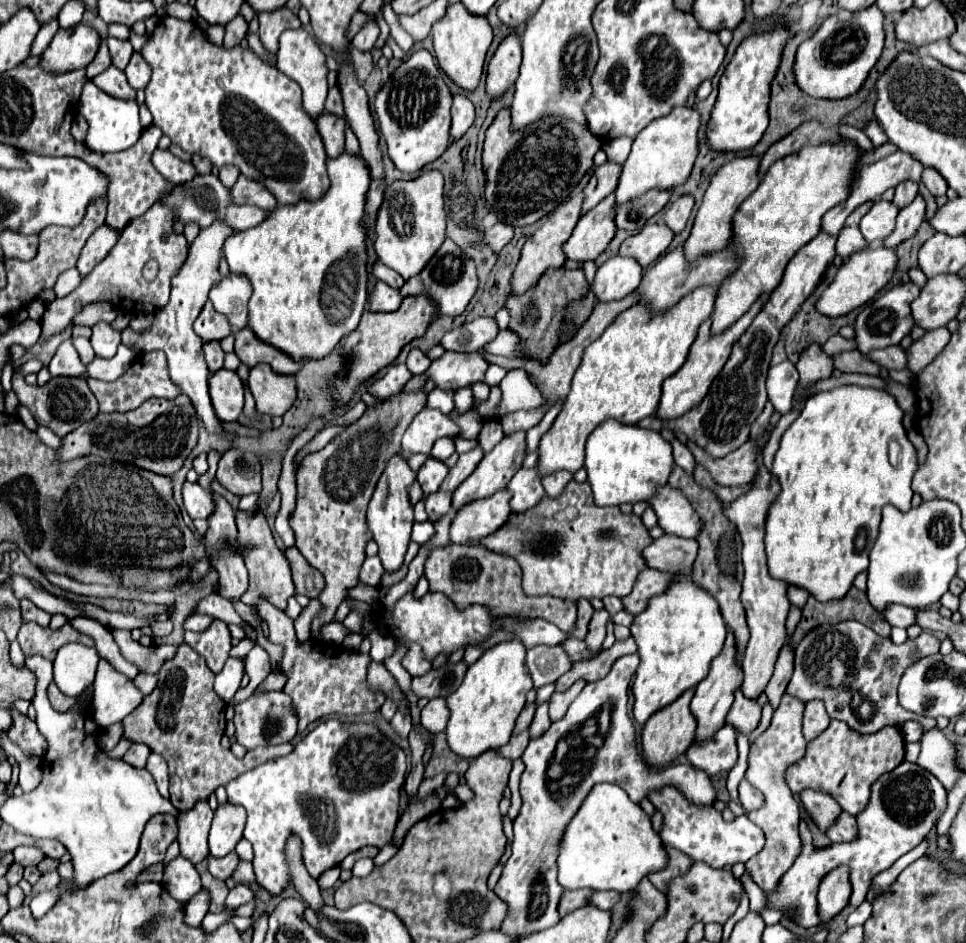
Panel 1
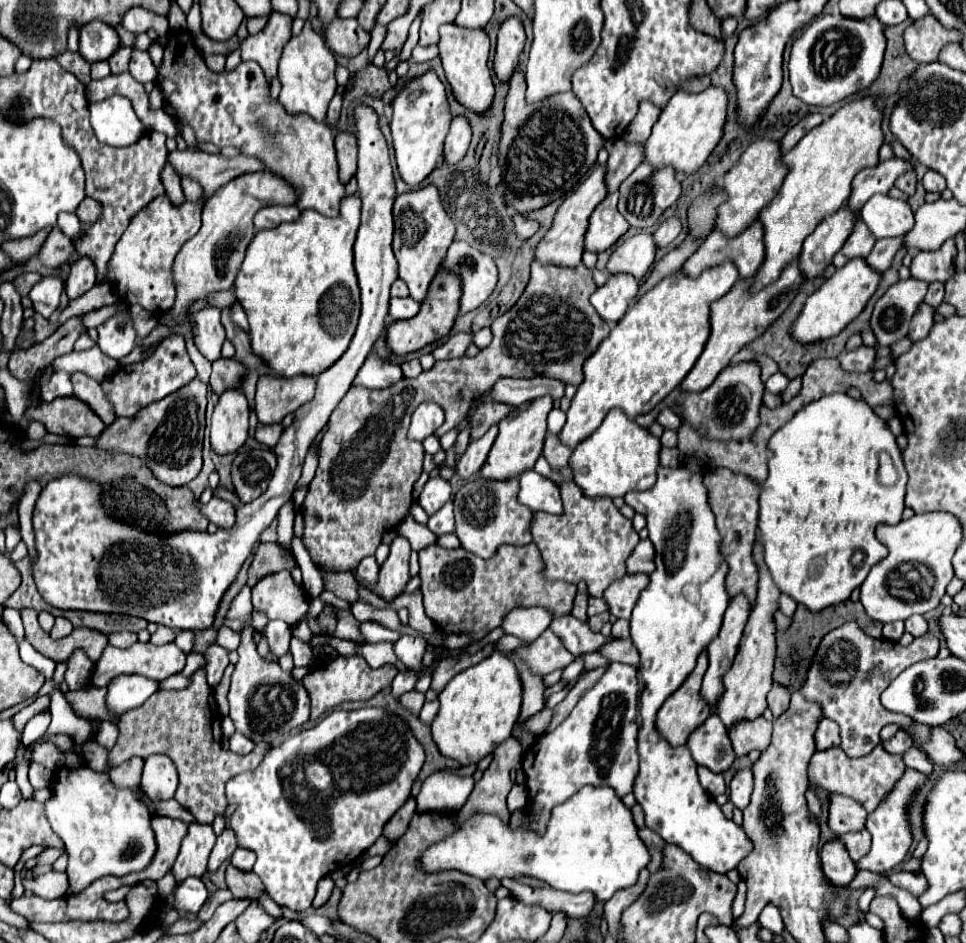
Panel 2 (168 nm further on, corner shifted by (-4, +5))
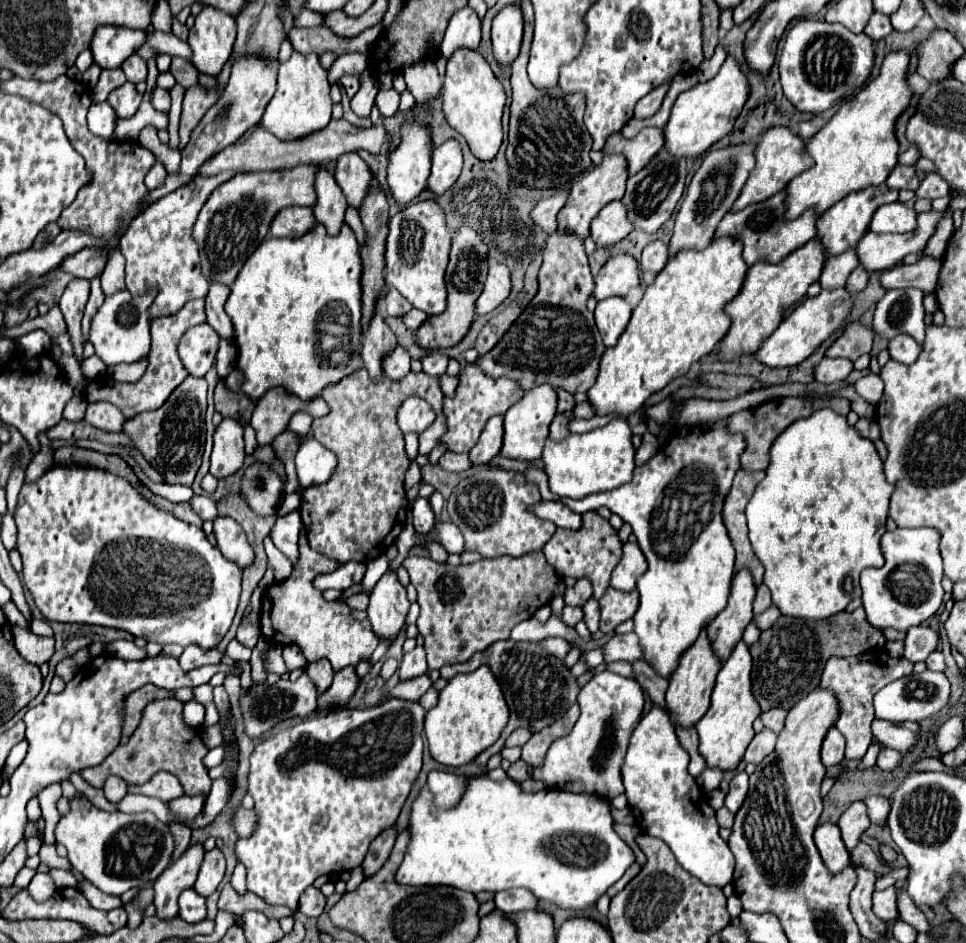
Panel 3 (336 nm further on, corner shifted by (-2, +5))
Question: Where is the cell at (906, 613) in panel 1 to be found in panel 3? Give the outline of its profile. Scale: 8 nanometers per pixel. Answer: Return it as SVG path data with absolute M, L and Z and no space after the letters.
M917 625L907 629L905 637L905 659L917 663L925 661L927 655L937 647L937 633L927 625Z

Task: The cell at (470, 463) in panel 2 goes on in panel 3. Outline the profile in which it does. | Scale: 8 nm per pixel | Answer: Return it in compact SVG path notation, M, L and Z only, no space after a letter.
M491 417L489 423L485 425L479 443L469 451L469 459L473 467L489 463L501 449L501 439L503 439L503 417Z

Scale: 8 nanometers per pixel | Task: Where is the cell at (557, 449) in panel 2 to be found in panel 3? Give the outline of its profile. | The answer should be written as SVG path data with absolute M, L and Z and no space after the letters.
M557 413L555 419L553 419L553 423L551 423L549 439L551 441L563 441L563 439L567 439L567 435L571 435L569 429L567 429L567 417L561 415L561 413Z

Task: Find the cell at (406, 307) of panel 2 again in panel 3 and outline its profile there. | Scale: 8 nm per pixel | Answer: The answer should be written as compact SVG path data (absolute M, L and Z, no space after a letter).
M411 309L411 311L407 311L401 319L403 319L403 323L405 323L409 329L417 329L417 327L427 319L427 315L425 315L423 311L419 311L419 309Z

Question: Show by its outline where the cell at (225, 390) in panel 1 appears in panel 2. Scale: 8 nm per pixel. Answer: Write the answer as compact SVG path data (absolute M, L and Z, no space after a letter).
M225 391L211 419L211 449L217 455L237 453L249 431L249 407L243 391Z

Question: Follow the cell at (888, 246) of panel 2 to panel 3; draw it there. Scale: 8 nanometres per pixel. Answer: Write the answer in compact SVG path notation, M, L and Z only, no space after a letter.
M855 269L851 275L849 275L849 279L847 279L847 289L849 289L849 293L851 295L855 295L855 293L859 293L859 291L863 291L865 287L867 287L867 283L869 283L869 271L863 271L863 269Z

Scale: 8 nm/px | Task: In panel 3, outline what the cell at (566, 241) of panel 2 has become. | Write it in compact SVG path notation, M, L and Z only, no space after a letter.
M605 155L601 165L595 165L579 175L579 179L571 185L571 195L567 199L567 207L559 213L559 227L557 231L573 231L579 237L589 237L589 225L599 215L603 205L617 201L625 193L625 181L627 181L627 163L621 155Z

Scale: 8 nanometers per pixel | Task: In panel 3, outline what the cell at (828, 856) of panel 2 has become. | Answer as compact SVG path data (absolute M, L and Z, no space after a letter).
M823 823L815 829L815 843L825 867L835 875L851 867L851 853L841 839L841 831L833 823Z

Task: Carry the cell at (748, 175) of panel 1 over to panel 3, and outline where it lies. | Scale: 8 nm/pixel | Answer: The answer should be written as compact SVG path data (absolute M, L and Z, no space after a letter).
M771 127L769 131L765 131L765 135L761 137L761 141L755 147L755 169L751 171L741 195L737 197L737 201L731 207L731 211L741 211L747 205L769 199L771 195L779 193L787 181L791 181L795 175L799 175L803 169L809 169L811 165L813 165L813 161L803 153L803 141L795 133L791 133L787 127Z

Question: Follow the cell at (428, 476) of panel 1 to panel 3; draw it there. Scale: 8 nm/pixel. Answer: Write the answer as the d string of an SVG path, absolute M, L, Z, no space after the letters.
M417 497L413 505L413 527L419 533L429 533L435 523L435 511L427 497Z

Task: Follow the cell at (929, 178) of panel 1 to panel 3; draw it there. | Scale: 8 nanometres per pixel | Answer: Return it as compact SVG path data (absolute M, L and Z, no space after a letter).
M927 173L927 177L921 181L919 189L915 191L917 197L929 197L929 199L937 199L937 197L945 197L949 195L949 185L943 177L939 177L937 173Z

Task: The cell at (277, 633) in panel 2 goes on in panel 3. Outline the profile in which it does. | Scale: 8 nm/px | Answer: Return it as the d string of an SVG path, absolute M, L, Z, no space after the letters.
M297 649L297 651L283 651L283 659L285 659L285 663L287 663L287 667L291 671L297 669L297 667L305 667L307 665L307 659L303 657L301 649Z

